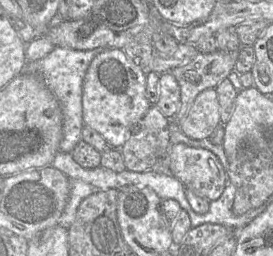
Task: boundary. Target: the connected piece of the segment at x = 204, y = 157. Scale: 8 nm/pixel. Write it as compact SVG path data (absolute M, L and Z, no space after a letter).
M184 143L171 144L167 155L168 172L185 187L209 201L217 200L227 184L227 174L218 157L208 149L192 147Z

